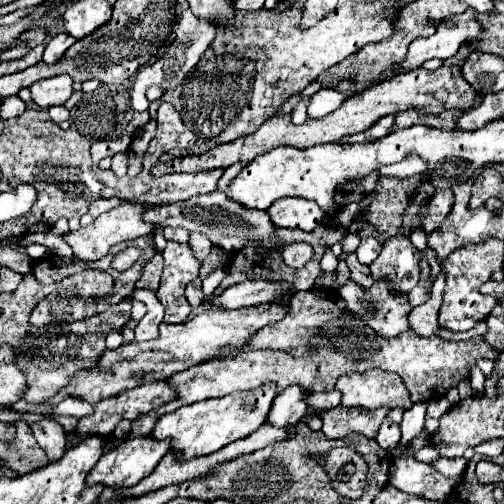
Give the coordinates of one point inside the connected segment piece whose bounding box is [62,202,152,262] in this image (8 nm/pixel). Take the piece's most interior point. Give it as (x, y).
(124, 223)

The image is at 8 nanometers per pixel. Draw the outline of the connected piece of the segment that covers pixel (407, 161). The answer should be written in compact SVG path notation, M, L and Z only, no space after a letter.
M410 153L401 162L382 166L379 170L379 175L407 178L425 171L427 171L427 166L424 164L424 161L418 155Z

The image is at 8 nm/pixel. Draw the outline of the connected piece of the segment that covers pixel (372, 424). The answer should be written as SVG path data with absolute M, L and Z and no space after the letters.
M338 406L338 408L332 408L322 414L322 420L324 420L322 432L326 434L326 438L334 438L334 440L342 438L350 432L360 432L366 438L376 438L378 428L388 412L390 412L390 408L386 408L386 406L376 408L376 410Z

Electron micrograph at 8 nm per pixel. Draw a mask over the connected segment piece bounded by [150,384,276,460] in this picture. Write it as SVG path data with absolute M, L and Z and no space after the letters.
M264 384L250 392L238 392L238 394L230 394L224 398L210 398L210 400L202 400L198 404L188 404L166 416L160 416L160 420L154 424L150 436L156 440L170 438L170 452L174 452L178 456L178 460L206 456L206 454L212 454L212 452L228 446L230 442L240 440L242 436L248 436L250 432L258 430L264 424L274 398L276 398L274 384Z

